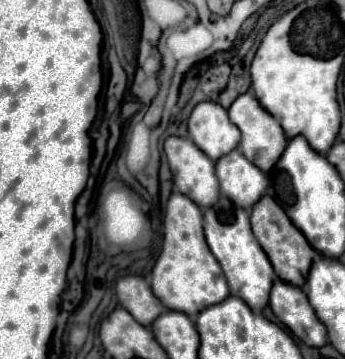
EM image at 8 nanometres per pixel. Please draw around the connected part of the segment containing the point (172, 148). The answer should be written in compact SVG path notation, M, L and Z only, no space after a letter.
M170 136L164 152L172 170L174 190L192 198L198 206L212 206L218 200L218 180L214 160L204 156L190 138Z

